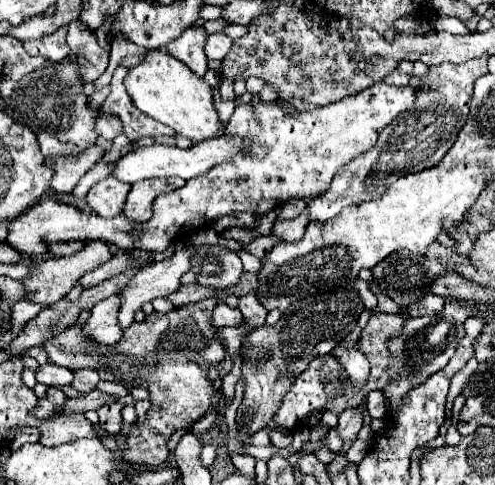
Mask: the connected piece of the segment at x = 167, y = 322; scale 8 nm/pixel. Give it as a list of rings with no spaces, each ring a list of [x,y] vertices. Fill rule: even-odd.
[[[203,299],[199,303],[189,303],[189,305],[183,305],[183,307],[177,307],[169,313],[157,313],[153,311],[151,315],[145,317],[145,321],[141,323],[133,323],[129,327],[129,339],[125,337],[119,345],[99,345],[99,343],[93,343],[93,339],[89,339],[87,335],[83,335],[83,329],[79,325],[71,325],[67,327],[63,333],[59,335],[53,335],[51,339],[47,339],[45,343],[45,353],[49,357],[51,363],[55,365],[63,365],[63,367],[69,367],[71,371],[77,371],[77,369],[93,369],[99,373],[99,377],[103,381],[109,381],[109,379],[117,379],[119,383],[127,385],[127,387],[145,387],[151,391],[151,411],[147,413],[147,419],[143,425],[133,425],[129,429],[129,435],[127,435],[127,441],[125,441],[125,447],[121,451],[121,457],[131,463],[137,463],[137,465],[151,465],[151,467],[157,467],[161,465],[169,451],[167,451],[167,441],[169,437],[177,431],[177,429],[183,429],[183,427],[191,427],[199,417],[207,415],[209,411],[215,411],[211,407],[211,397],[217,393],[211,385],[211,381],[207,381],[207,369],[205,365],[207,363],[217,363],[217,361],[223,361],[225,359],[225,349],[223,345],[219,343],[217,335],[215,335],[215,327],[211,325],[211,311],[217,303],[213,299]]]

